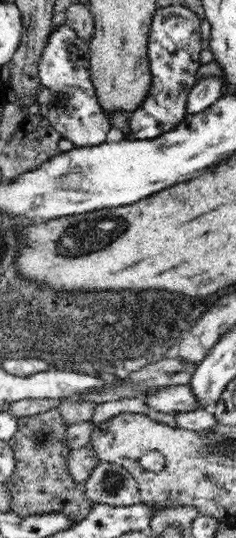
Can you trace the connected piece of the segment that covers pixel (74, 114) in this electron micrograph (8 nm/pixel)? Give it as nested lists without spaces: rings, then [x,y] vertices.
[[[66,24],[55,27],[49,34],[47,45],[42,51],[38,65],[38,74],[44,87],[55,93],[63,93],[65,103],[62,108],[43,104],[35,111],[43,114],[53,127],[62,135],[62,139],[72,141],[77,147],[96,146],[111,139],[109,118],[101,110],[97,101],[93,82],[89,75],[90,53],[88,41],[80,38],[73,28]]]

